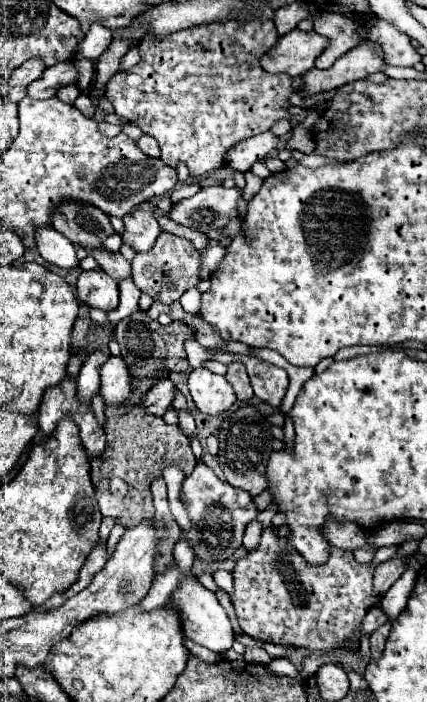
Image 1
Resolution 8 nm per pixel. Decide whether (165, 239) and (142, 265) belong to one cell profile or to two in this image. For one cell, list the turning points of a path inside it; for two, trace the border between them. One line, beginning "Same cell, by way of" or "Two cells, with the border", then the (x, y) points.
Same cell, by way of (168, 254)

